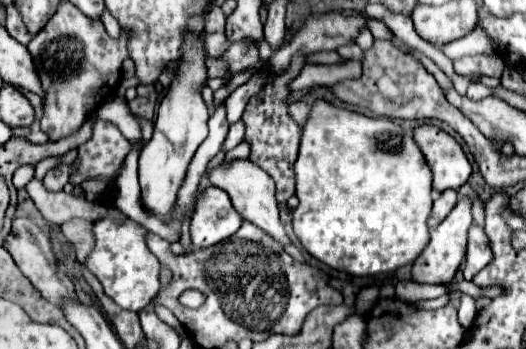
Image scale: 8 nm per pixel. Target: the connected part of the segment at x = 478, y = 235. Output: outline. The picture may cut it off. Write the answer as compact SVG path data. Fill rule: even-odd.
M472 223L472 227L468 229L468 253L466 253L466 263L464 263L464 279L470 281L492 259L494 257L490 251L490 241L486 239L484 227Z

